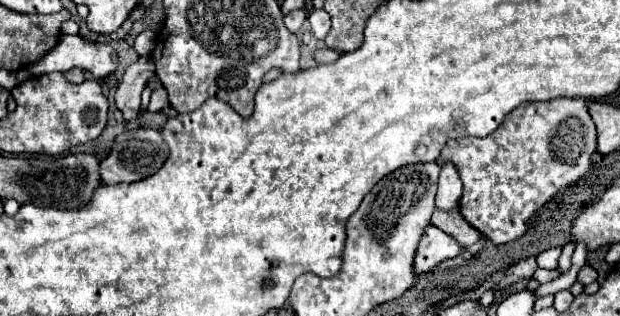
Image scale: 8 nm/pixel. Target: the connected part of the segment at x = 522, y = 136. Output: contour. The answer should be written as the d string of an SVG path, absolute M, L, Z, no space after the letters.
M551 99L543 103L523 103L511 111L505 121L487 137L459 137L449 139L441 151L441 161L451 161L463 181L463 195L459 201L461 215L489 237L495 245L509 243L521 237L529 229L529 219L541 209L545 201L551 201L563 187L577 183L591 171L591 157L595 153L595 125L583 99Z

